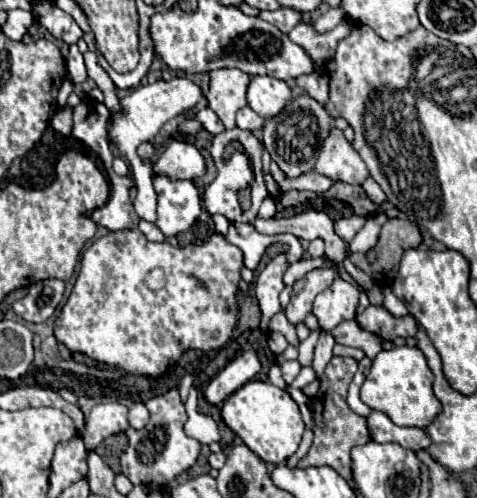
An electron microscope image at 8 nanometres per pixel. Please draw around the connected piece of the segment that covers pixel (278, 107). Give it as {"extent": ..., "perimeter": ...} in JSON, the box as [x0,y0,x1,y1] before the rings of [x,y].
{"extent":[247,75,291,117],"perimeter":[[[257,75],[251,79],[247,103],[261,117],[279,115],[287,105],[287,101],[291,101],[291,89],[285,81],[269,75]]]}

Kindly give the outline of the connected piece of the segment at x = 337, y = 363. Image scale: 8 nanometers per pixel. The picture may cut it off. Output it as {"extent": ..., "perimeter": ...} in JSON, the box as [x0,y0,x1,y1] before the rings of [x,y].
{"extent":[299,357,371,481],"perimeter":[[[333,357],[325,369],[325,375],[321,377],[321,387],[317,397],[311,404],[313,419],[315,419],[315,439],[309,449],[309,453],[299,461],[299,467],[309,467],[309,465],[329,465],[333,467],[341,477],[351,481],[351,449],[355,445],[363,445],[371,441],[369,431],[367,431],[367,421],[359,415],[355,415],[347,407],[347,387],[357,371],[357,361],[351,357]]]}

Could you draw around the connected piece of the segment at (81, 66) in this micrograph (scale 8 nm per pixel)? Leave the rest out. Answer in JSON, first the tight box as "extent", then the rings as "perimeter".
{"extent":[66,45,87,83],"perimeter":[[[69,45],[69,53],[66,58],[67,78],[73,83],[83,83],[87,79],[87,70],[83,55],[77,45]]]}

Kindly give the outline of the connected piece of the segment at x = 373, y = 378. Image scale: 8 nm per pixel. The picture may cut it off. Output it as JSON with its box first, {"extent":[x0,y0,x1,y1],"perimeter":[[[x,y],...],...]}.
{"extent":[361,347,441,427],"perimeter":[[[393,347],[381,351],[371,365],[369,375],[361,385],[361,401],[371,409],[383,411],[395,425],[427,427],[441,411],[439,399],[433,395],[433,373],[427,367],[425,355],[417,347]]]}

